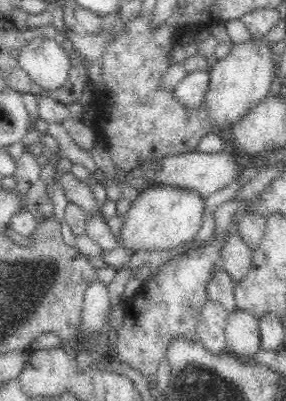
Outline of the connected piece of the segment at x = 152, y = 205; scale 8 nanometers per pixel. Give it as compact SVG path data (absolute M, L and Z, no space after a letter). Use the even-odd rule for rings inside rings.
M153 186L141 192L130 210L115 223L118 244L127 246L133 253L141 250L164 250L191 241L200 232L206 200L197 191L177 186Z

